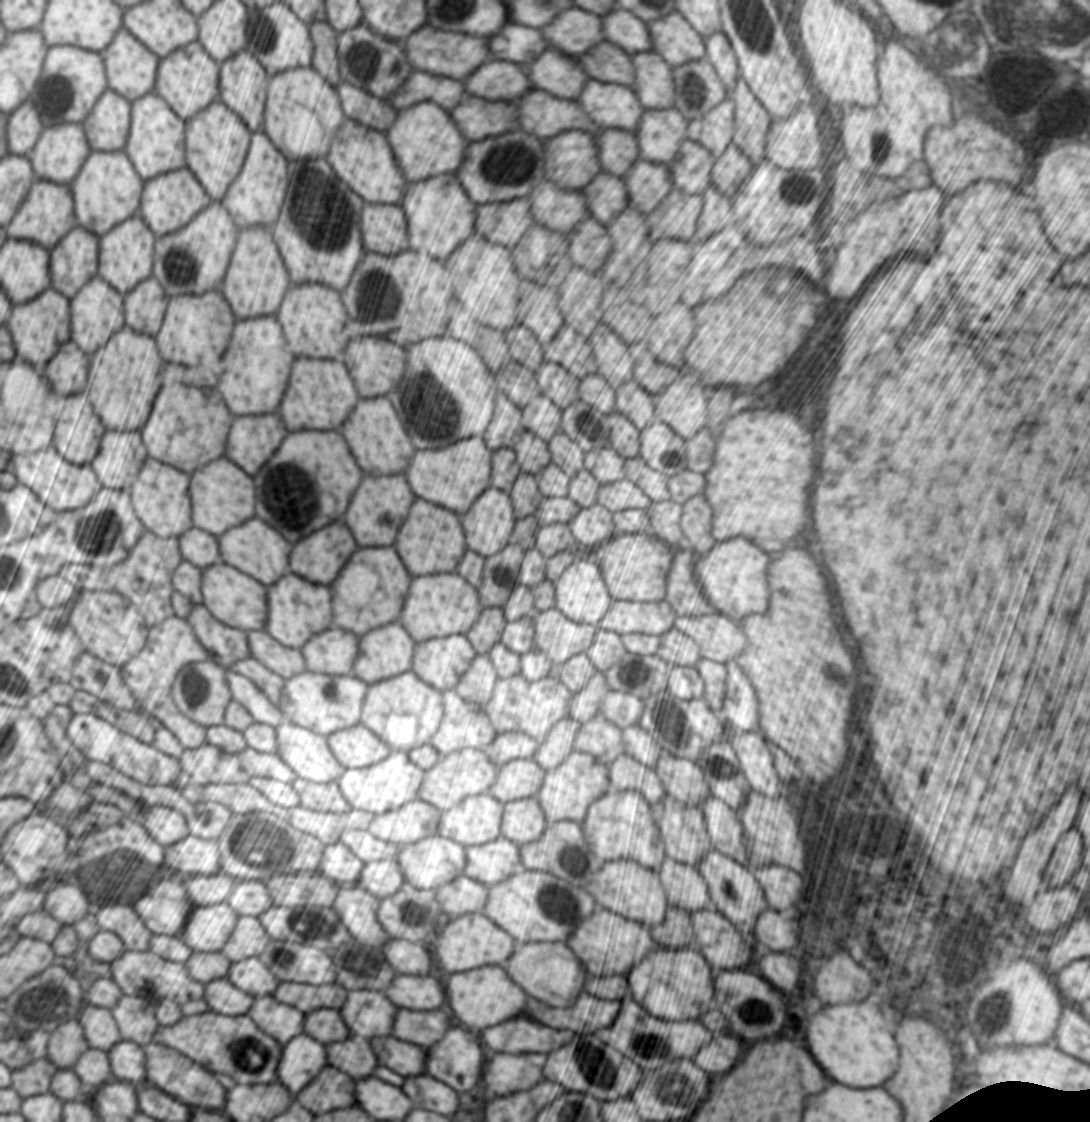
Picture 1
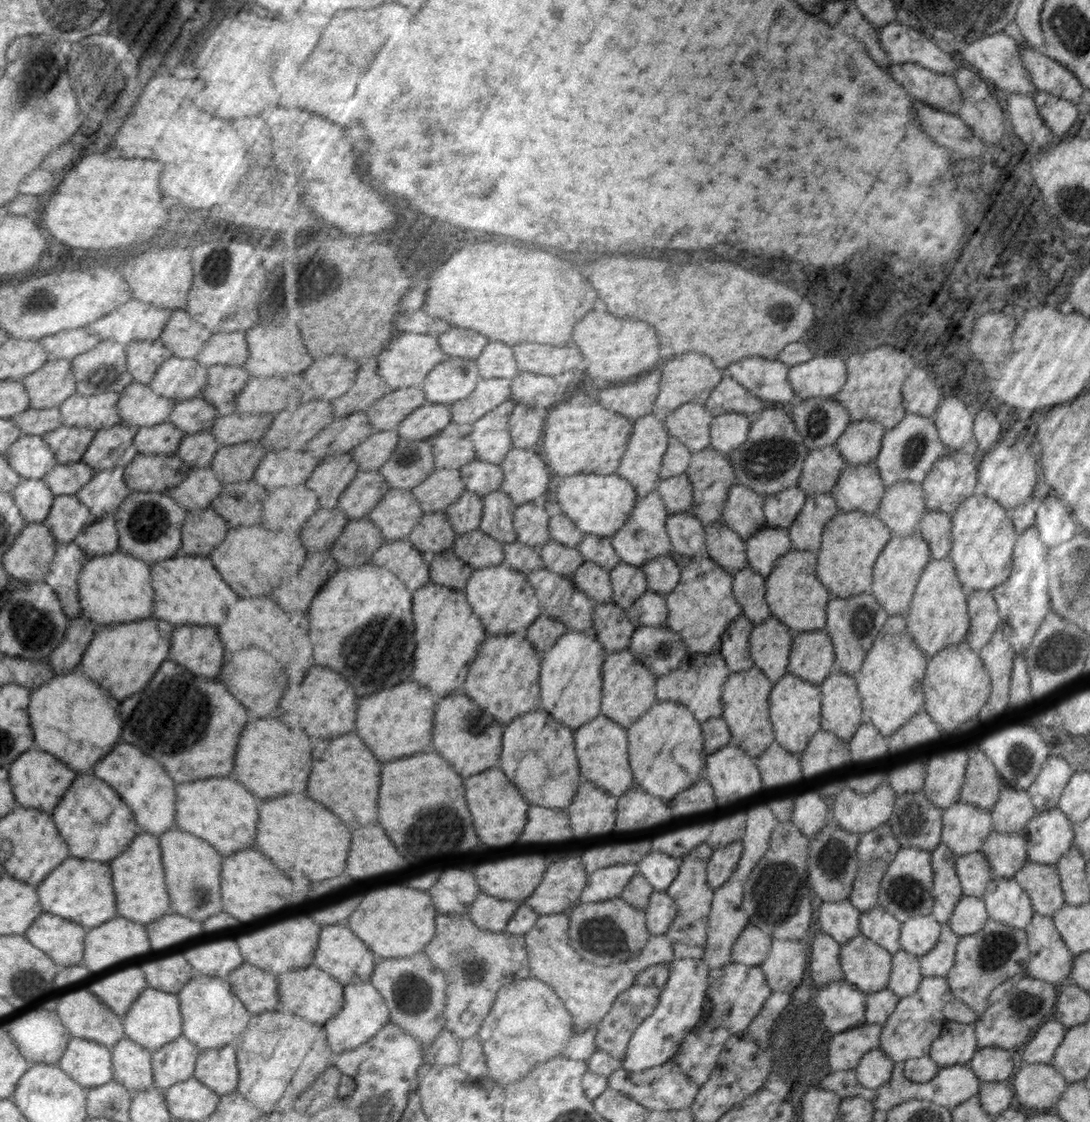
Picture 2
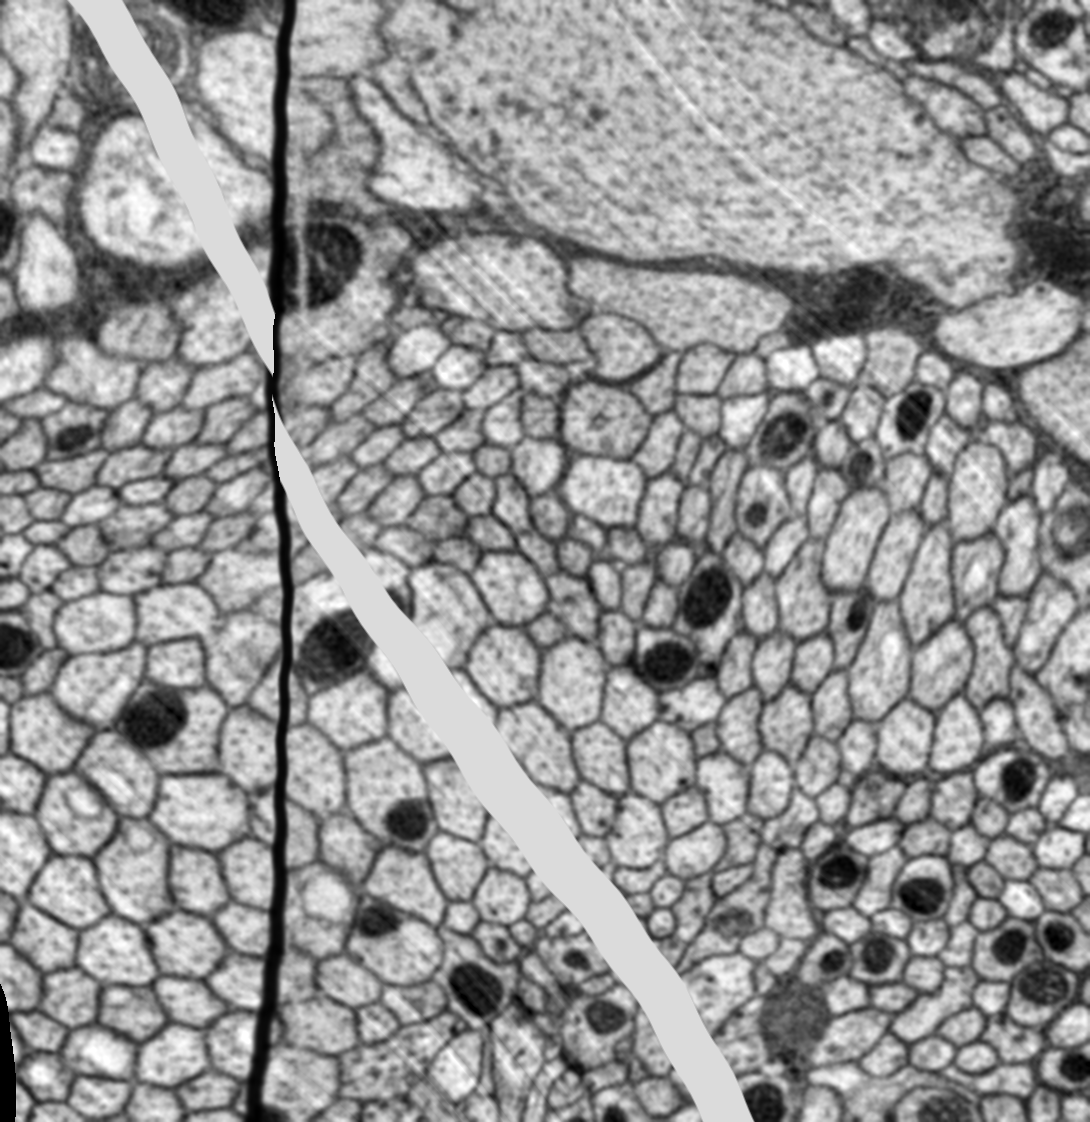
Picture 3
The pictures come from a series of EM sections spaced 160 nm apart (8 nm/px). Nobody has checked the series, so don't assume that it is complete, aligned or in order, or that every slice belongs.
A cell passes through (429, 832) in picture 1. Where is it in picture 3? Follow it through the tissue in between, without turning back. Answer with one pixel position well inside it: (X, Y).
(773, 783)

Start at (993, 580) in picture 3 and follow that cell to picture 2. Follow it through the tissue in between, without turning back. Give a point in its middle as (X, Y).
(985, 614)

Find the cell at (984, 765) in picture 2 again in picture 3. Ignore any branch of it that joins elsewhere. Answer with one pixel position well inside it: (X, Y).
(990, 819)

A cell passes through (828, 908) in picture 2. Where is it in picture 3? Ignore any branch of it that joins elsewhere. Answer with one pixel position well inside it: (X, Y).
(846, 922)

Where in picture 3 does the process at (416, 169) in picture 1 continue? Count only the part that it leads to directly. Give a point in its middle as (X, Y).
(98, 624)

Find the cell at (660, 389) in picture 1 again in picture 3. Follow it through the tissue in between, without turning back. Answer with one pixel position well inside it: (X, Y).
(374, 380)

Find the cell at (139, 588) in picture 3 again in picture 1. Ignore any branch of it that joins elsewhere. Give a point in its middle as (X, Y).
(501, 168)

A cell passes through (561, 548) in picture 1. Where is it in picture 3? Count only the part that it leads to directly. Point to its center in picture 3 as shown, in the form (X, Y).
(552, 520)

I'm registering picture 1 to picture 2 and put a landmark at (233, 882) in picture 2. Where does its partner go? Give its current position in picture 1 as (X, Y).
(193, 300)

